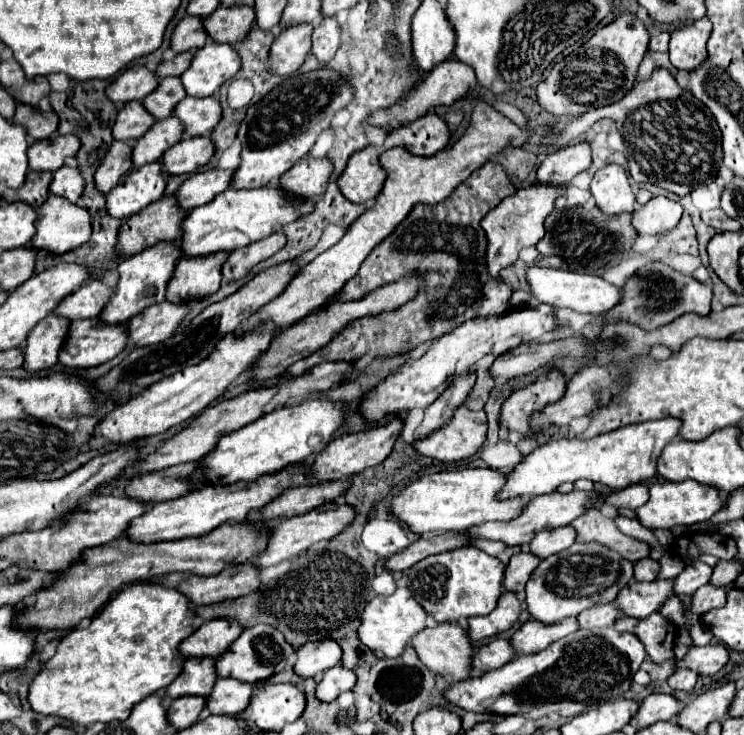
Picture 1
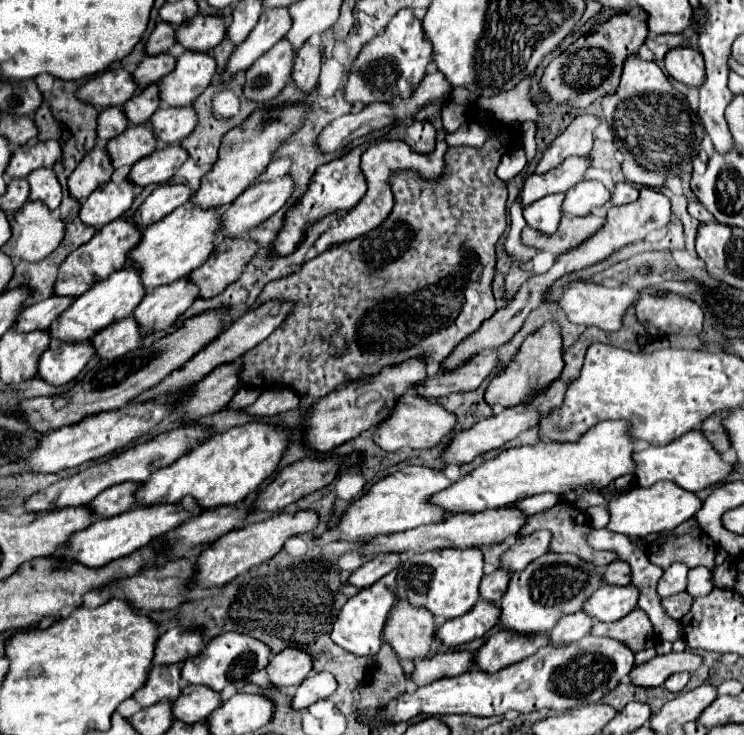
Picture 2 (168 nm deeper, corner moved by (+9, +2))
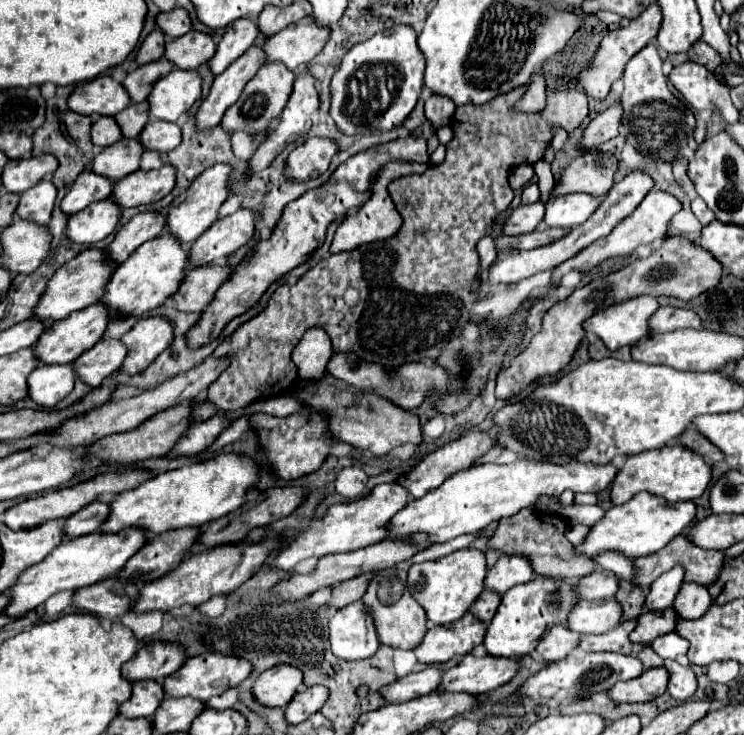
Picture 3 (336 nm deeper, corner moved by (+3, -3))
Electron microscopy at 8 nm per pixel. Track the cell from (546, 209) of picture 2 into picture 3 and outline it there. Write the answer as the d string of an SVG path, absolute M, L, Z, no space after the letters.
M538 201L534 205L520 205L504 225L504 235L522 235L532 233L544 219L544 203Z

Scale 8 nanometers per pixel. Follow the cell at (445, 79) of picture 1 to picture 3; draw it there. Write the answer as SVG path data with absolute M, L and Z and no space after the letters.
M320 137L306 139L306 143L296 147L288 155L286 175L296 181L314 179L328 169L332 157L338 151L340 151L340 145L334 139L320 139Z

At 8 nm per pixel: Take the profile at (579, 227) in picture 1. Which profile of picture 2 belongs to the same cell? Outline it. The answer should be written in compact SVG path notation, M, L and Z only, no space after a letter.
M592 214L562 216L558 230L554 234L544 234L544 232L538 232L538 230L526 226L522 230L522 242L526 246L538 248L538 250L548 250L558 256L558 254L568 252L568 250L576 248L578 244L582 244L582 240L592 236L602 224L604 224L604 218L598 218Z

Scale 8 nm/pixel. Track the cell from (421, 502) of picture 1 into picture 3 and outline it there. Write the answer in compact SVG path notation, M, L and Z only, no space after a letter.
M384 483L384 485L376 485L368 497L362 497L358 501L352 503L342 503L342 505L332 505L328 509L328 513L324 515L324 525L322 529L304 529L298 533L298 537L294 537L294 541L290 541L280 555L272 561L274 567L278 569L294 569L296 563L300 563L302 559L310 559L310 557L324 557L330 553L348 553L348 551L356 551L362 547L368 547L372 543L378 543L382 539L388 537L388 521L404 507L408 505L410 497L408 497L408 489L398 485L398 483Z

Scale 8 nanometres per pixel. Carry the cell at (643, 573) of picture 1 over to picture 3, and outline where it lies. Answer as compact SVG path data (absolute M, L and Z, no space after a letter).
M594 571L586 577L582 577L576 585L578 593L582 599L588 601L596 601L596 599L610 599L618 593L620 585L618 585L618 577L612 571Z

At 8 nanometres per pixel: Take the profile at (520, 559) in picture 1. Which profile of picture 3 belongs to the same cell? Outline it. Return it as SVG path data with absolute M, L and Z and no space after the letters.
M484 589L484 591L480 593L480 597L476 599L476 605L470 607L470 611L472 611L478 619L482 619L482 621L488 623L488 621L492 621L498 605L500 605L500 593L488 593L488 589Z

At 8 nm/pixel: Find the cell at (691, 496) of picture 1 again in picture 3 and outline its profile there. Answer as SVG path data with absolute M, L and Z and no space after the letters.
M642 491L642 493L636 493L628 503L614 505L610 511L606 511L604 519L590 529L590 535L586 537L586 541L576 549L578 553L588 557L596 557L602 551L614 549L624 553L626 557L638 559L666 547L676 535L684 533L684 529L694 521L694 517L696 517L696 505L692 501L668 503L664 501L664 497L656 497L648 491Z

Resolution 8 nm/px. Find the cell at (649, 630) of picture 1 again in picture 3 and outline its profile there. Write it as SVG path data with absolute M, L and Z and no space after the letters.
M636 619L624 621L616 625L616 629L600 635L582 635L580 639L580 649L582 651L614 651L614 653L640 653L644 649L644 643L632 643L628 635L634 631Z

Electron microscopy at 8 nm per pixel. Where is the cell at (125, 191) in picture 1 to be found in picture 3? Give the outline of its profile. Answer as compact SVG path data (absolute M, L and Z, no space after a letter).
M112 199L94 201L88 205L88 209L74 213L68 217L68 237L74 243L96 243L114 233L118 221L120 221L120 205Z

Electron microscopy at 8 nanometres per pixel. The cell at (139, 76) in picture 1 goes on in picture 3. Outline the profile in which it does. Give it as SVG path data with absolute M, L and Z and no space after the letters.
M108 75L80 83L68 99L68 107L80 115L116 115L128 105L128 91Z

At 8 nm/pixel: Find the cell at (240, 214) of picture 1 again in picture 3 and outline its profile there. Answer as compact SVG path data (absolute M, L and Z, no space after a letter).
M164 233L156 239L140 245L140 249L136 249L136 253L132 253L132 257L128 257L124 263L120 263L116 267L114 277L110 279L102 301L108 305L110 315L118 315L118 317L142 315L146 311L152 311L152 309L164 305L164 301L168 297L172 297L176 293L176 289L180 289L180 281L184 281L184 277L190 269L192 269L192 265L190 265L188 247L182 245L180 241L176 241L176 237L172 237L170 233Z

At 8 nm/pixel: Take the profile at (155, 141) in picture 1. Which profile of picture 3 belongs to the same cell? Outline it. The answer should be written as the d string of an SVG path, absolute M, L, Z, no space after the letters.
M122 137L114 145L106 147L100 155L96 155L90 169L112 181L118 181L140 169L140 159L144 151L146 149L144 145L140 145L138 139Z

